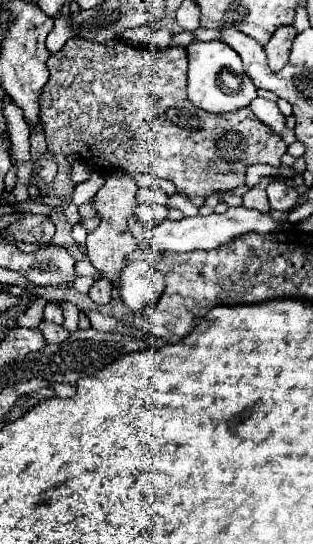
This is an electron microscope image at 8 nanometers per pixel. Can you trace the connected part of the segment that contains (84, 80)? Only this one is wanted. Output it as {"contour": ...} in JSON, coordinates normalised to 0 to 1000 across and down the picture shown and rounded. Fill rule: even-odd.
{"contour":[[[224,70],[198,92],[160,99],[153,107],[153,129],[160,129],[160,147],[141,158],[141,169],[128,176],[128,217],[134,217],[134,239],[147,250],[147,265],[153,265],[153,279],[166,279],[173,287],[230,287],[243,294],[281,298],[281,301],[307,301],[300,313],[313,313],[319,320],[358,320],[358,316],[409,316],[409,320],[492,320],[505,327],[543,331],[556,335],[556,342],[588,353],[613,375],[645,379],[652,368],[665,360],[677,360],[684,353],[703,349],[748,349],[760,342],[780,338],[780,316],[792,305],[805,301],[863,301],[863,305],[895,305],[901,301],[901,287],[914,283],[914,265],[895,254],[888,243],[875,243],[869,235],[856,235],[850,228],[837,228],[812,206],[799,199],[773,199],[760,206],[728,206],[728,210],[671,210],[671,206],[645,206],[639,199],[626,199],[620,191],[601,188],[594,180],[594,132],[601,132],[601,107],[594,107],[594,88],[588,85],[543,85],[530,92],[505,92],[505,88],[466,88],[466,85],[415,85],[396,74],[345,74],[345,77],[288,77],[268,70]],[[262,184],[281,184],[281,195],[249,195]]]}

